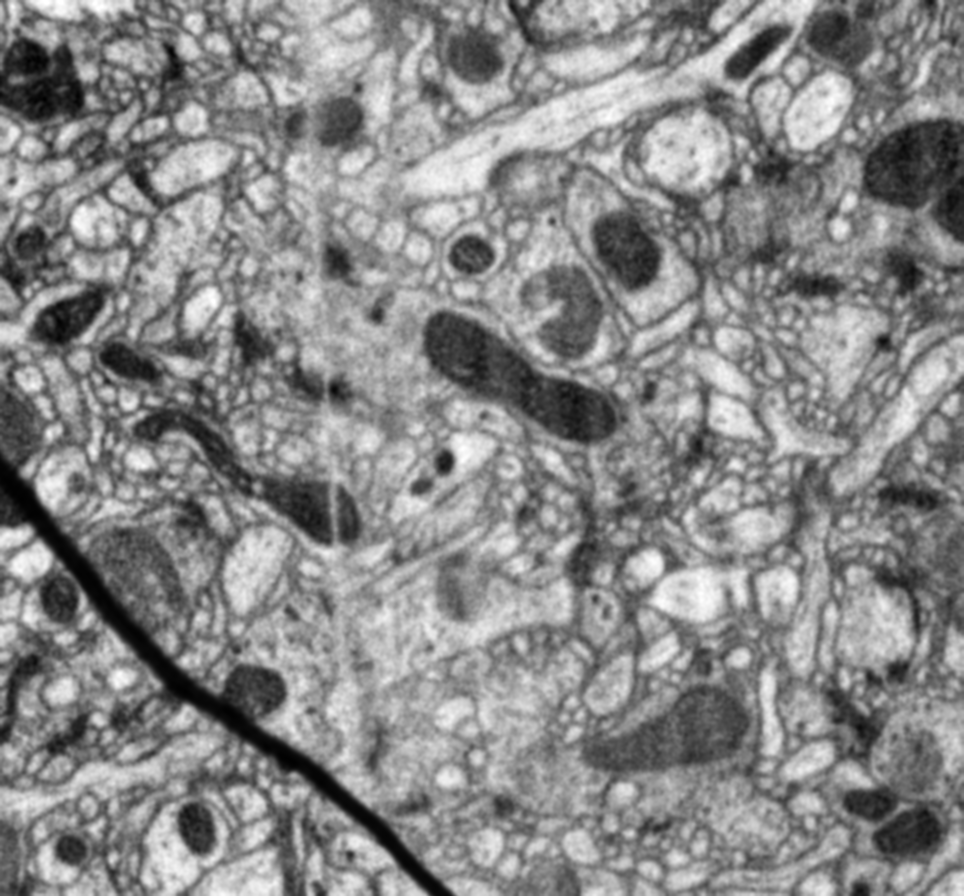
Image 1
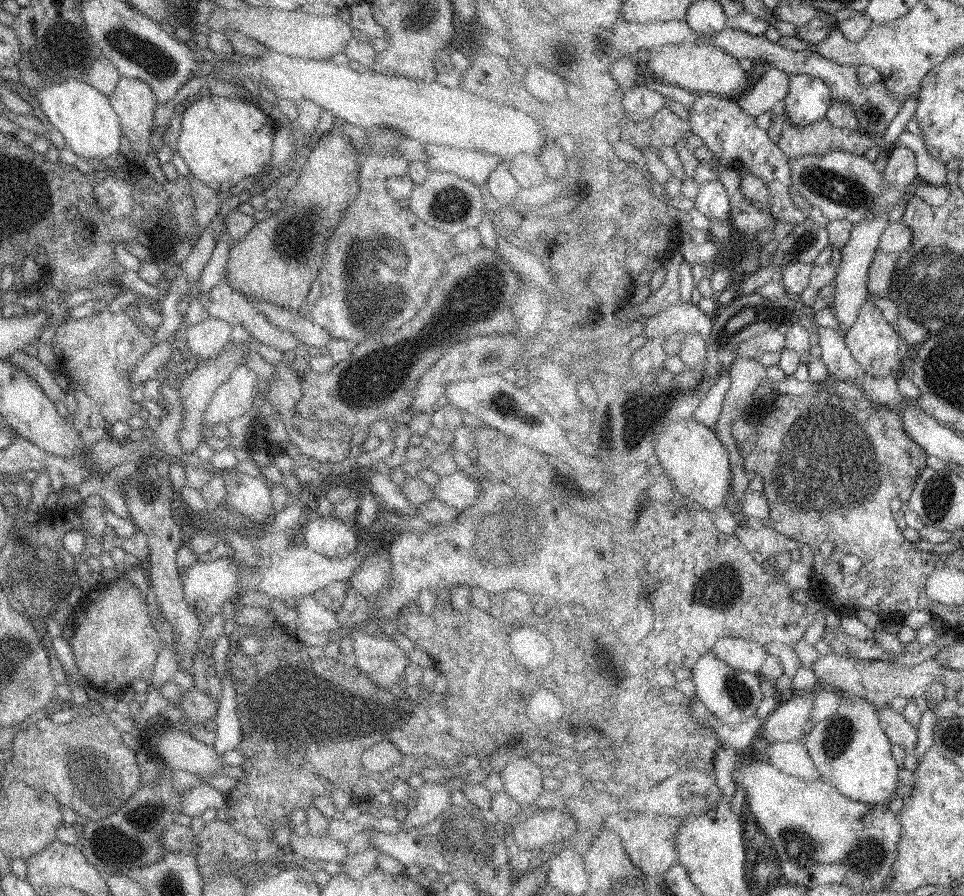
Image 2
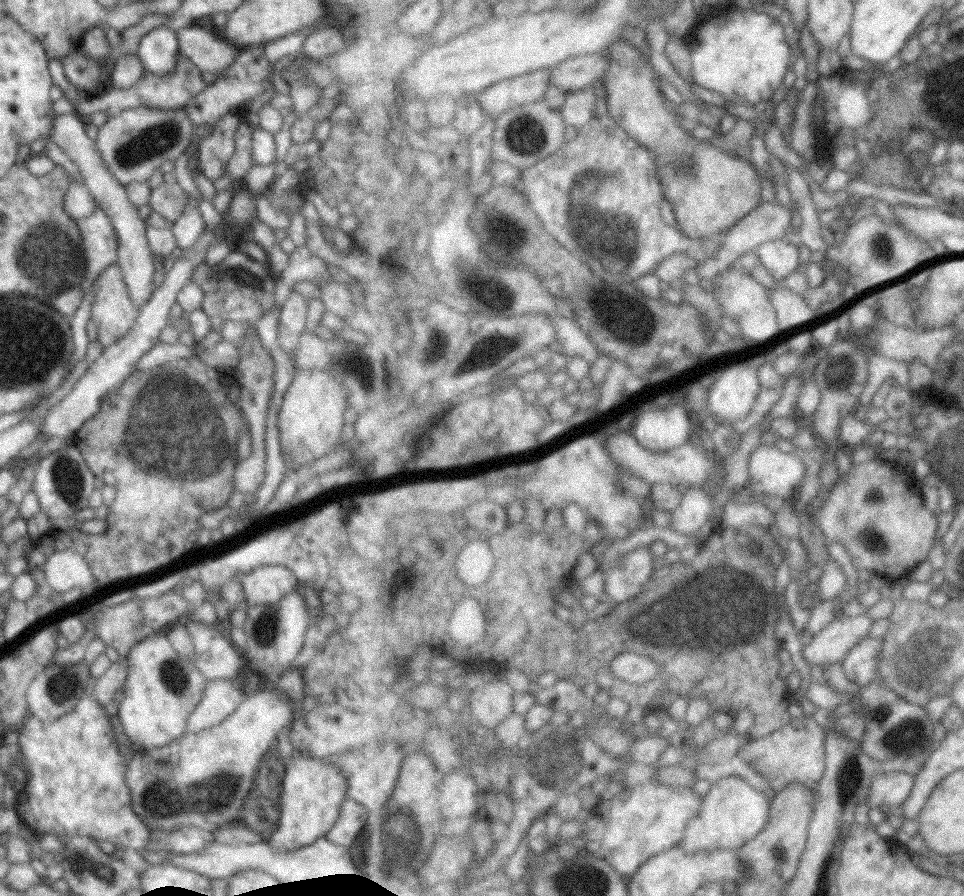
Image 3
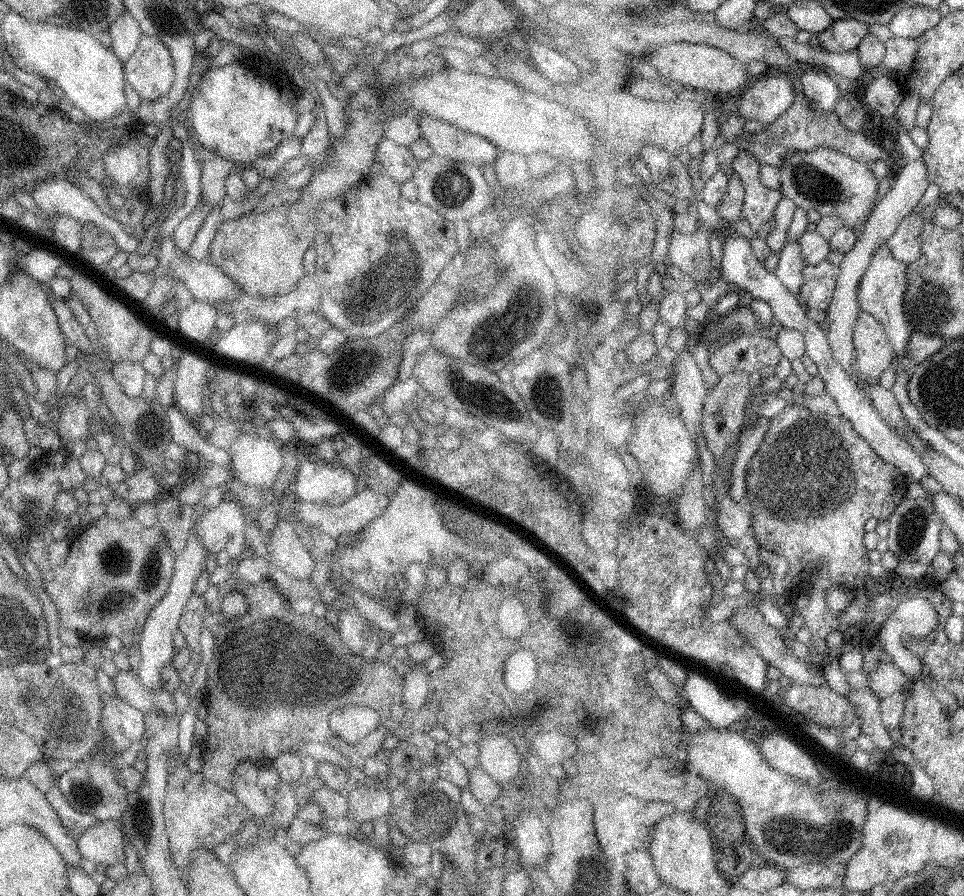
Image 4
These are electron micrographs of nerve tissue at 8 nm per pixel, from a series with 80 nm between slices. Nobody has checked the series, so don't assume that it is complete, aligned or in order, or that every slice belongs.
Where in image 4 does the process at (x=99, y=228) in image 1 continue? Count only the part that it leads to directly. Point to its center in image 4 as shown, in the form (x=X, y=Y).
(x=822, y=91)

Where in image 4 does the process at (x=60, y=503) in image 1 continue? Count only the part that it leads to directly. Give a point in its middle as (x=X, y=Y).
(x=874, y=350)

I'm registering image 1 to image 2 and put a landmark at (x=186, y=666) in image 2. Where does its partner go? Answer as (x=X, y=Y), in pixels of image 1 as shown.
(x=806, y=669)

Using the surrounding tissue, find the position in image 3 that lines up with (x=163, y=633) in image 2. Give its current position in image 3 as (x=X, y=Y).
(x=838, y=519)

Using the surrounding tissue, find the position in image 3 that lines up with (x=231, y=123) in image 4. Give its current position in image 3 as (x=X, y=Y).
(x=746, y=67)

